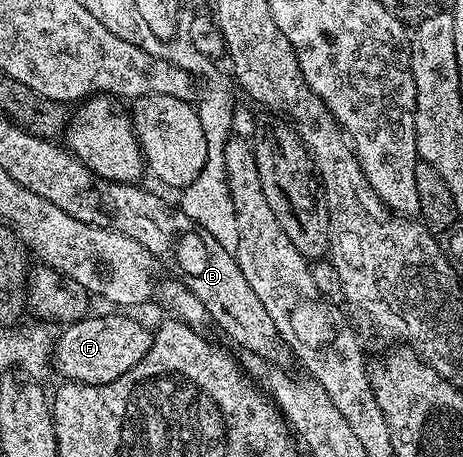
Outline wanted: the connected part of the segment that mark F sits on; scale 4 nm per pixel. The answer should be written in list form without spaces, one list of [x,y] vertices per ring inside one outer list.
[[[88,314],[81,320],[72,320],[66,325],[67,328],[62,333],[58,333],[55,350],[53,353],[54,371],[59,371],[63,375],[62,379],[67,382],[77,384],[104,384],[113,382],[113,378],[121,378],[125,370],[137,366],[145,354],[149,354],[151,345],[152,329],[146,328],[139,320],[134,320],[131,316],[94,316]]]

